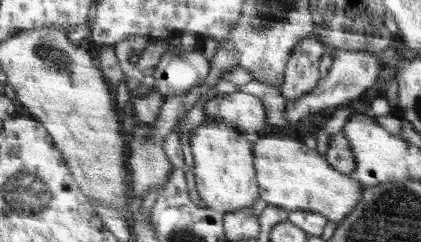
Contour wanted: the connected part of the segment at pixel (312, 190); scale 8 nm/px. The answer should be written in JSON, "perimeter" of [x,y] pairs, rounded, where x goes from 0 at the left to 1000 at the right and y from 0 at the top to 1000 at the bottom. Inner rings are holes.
{"perimeter":[[[632,550],[613,562],[603,603],[606,731],[615,756],[620,822],[634,847],[682,876],[727,868],[803,921],[817,913],[834,868],[853,847],[862,764],[824,719],[796,707],[772,645],[729,607],[722,587],[691,566],[658,566]]]}

